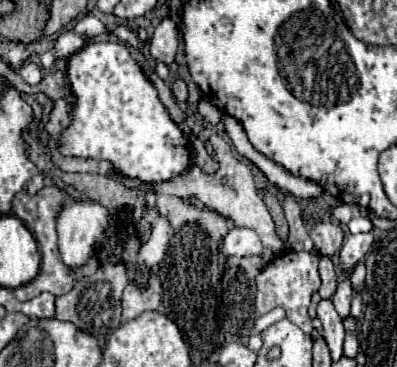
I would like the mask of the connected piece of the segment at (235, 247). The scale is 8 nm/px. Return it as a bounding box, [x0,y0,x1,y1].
[221,227,263,257]

